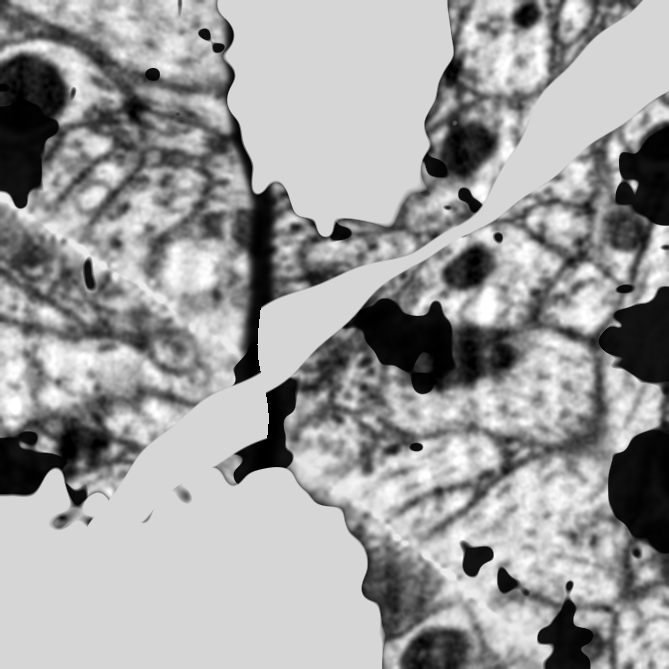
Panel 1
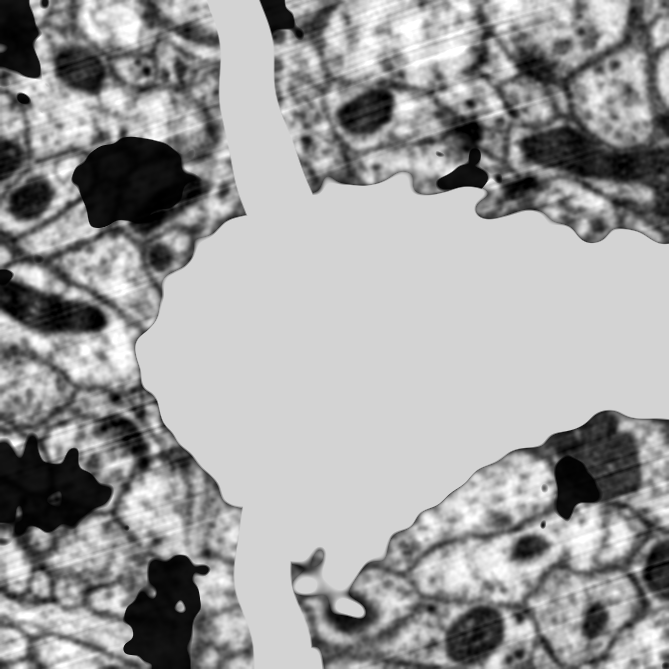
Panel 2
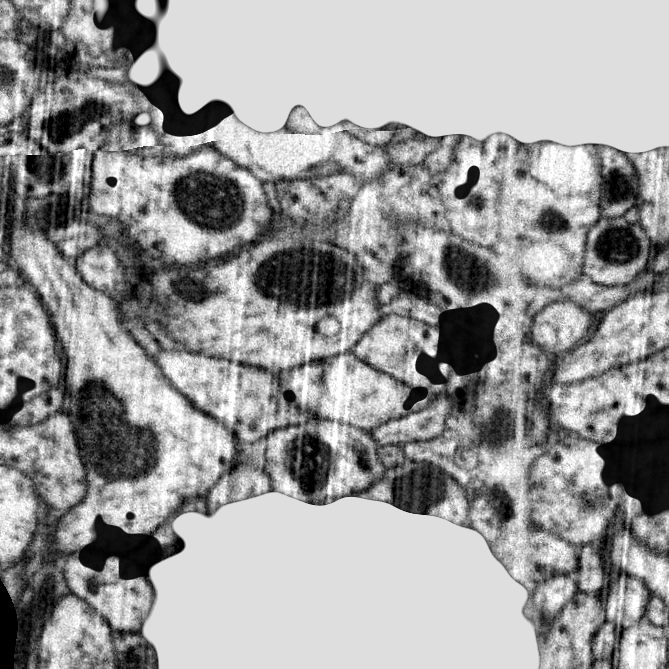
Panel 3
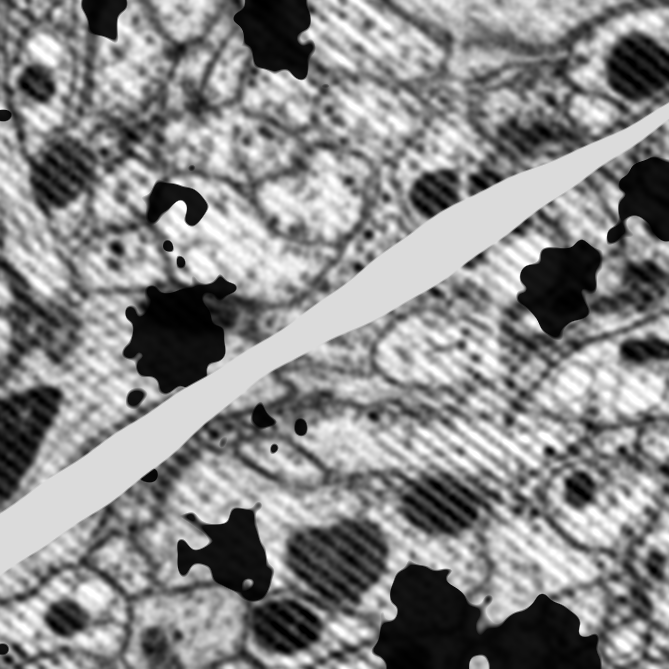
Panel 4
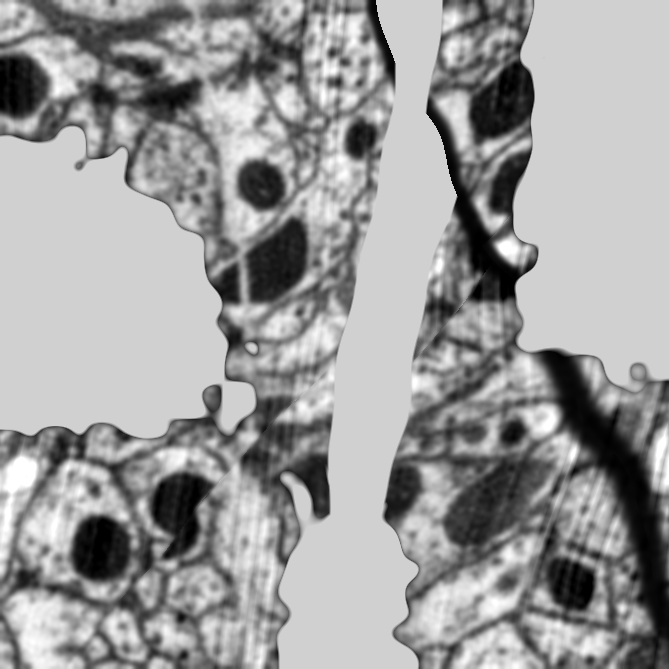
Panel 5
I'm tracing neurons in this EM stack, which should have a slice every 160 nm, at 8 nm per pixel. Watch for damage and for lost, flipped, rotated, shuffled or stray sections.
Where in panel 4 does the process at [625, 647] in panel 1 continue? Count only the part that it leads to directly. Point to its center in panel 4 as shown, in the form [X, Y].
[23, 629]

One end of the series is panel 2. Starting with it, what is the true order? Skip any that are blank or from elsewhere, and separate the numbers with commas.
2, 4, 1, 5, 3

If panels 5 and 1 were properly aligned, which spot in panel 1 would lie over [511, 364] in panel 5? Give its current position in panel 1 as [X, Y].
[429, 456]

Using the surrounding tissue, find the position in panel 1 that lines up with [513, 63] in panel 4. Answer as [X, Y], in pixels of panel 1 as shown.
[187, 111]

